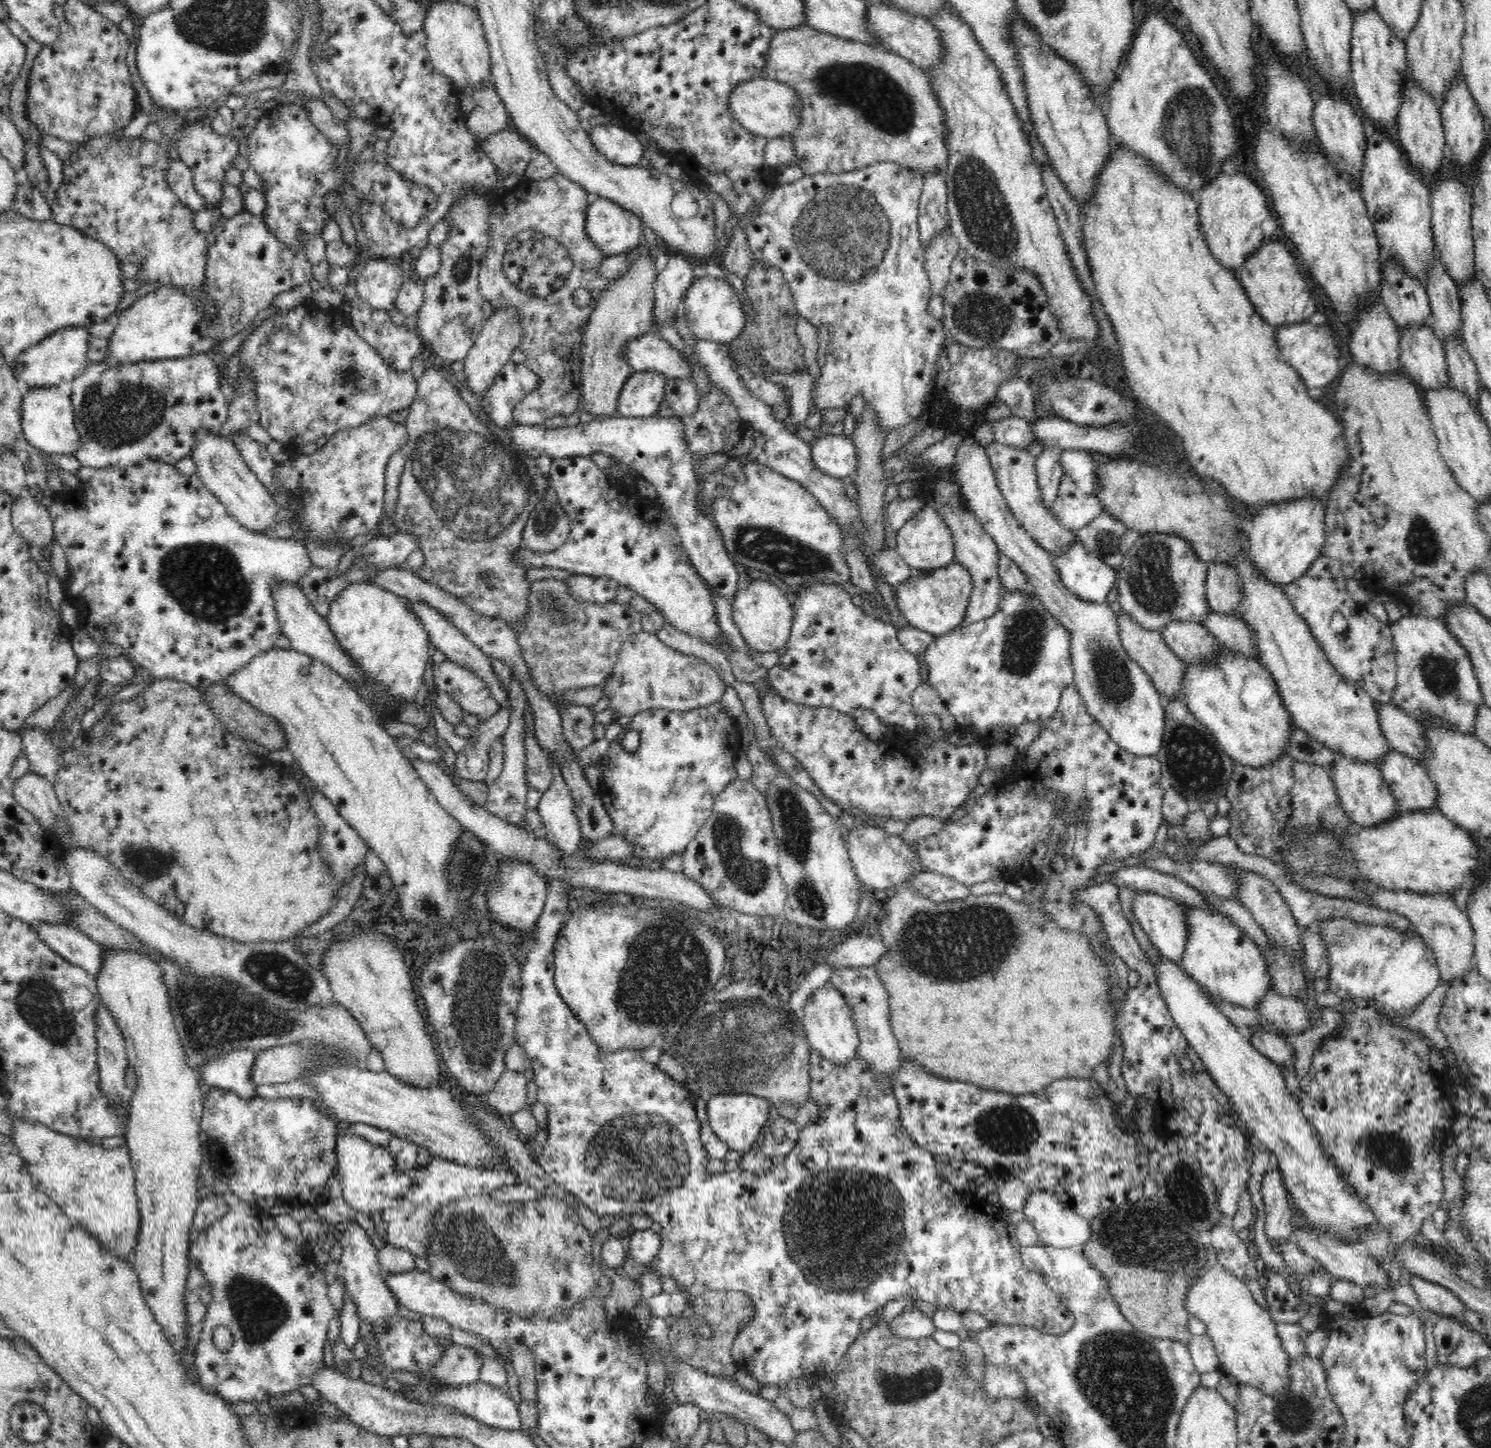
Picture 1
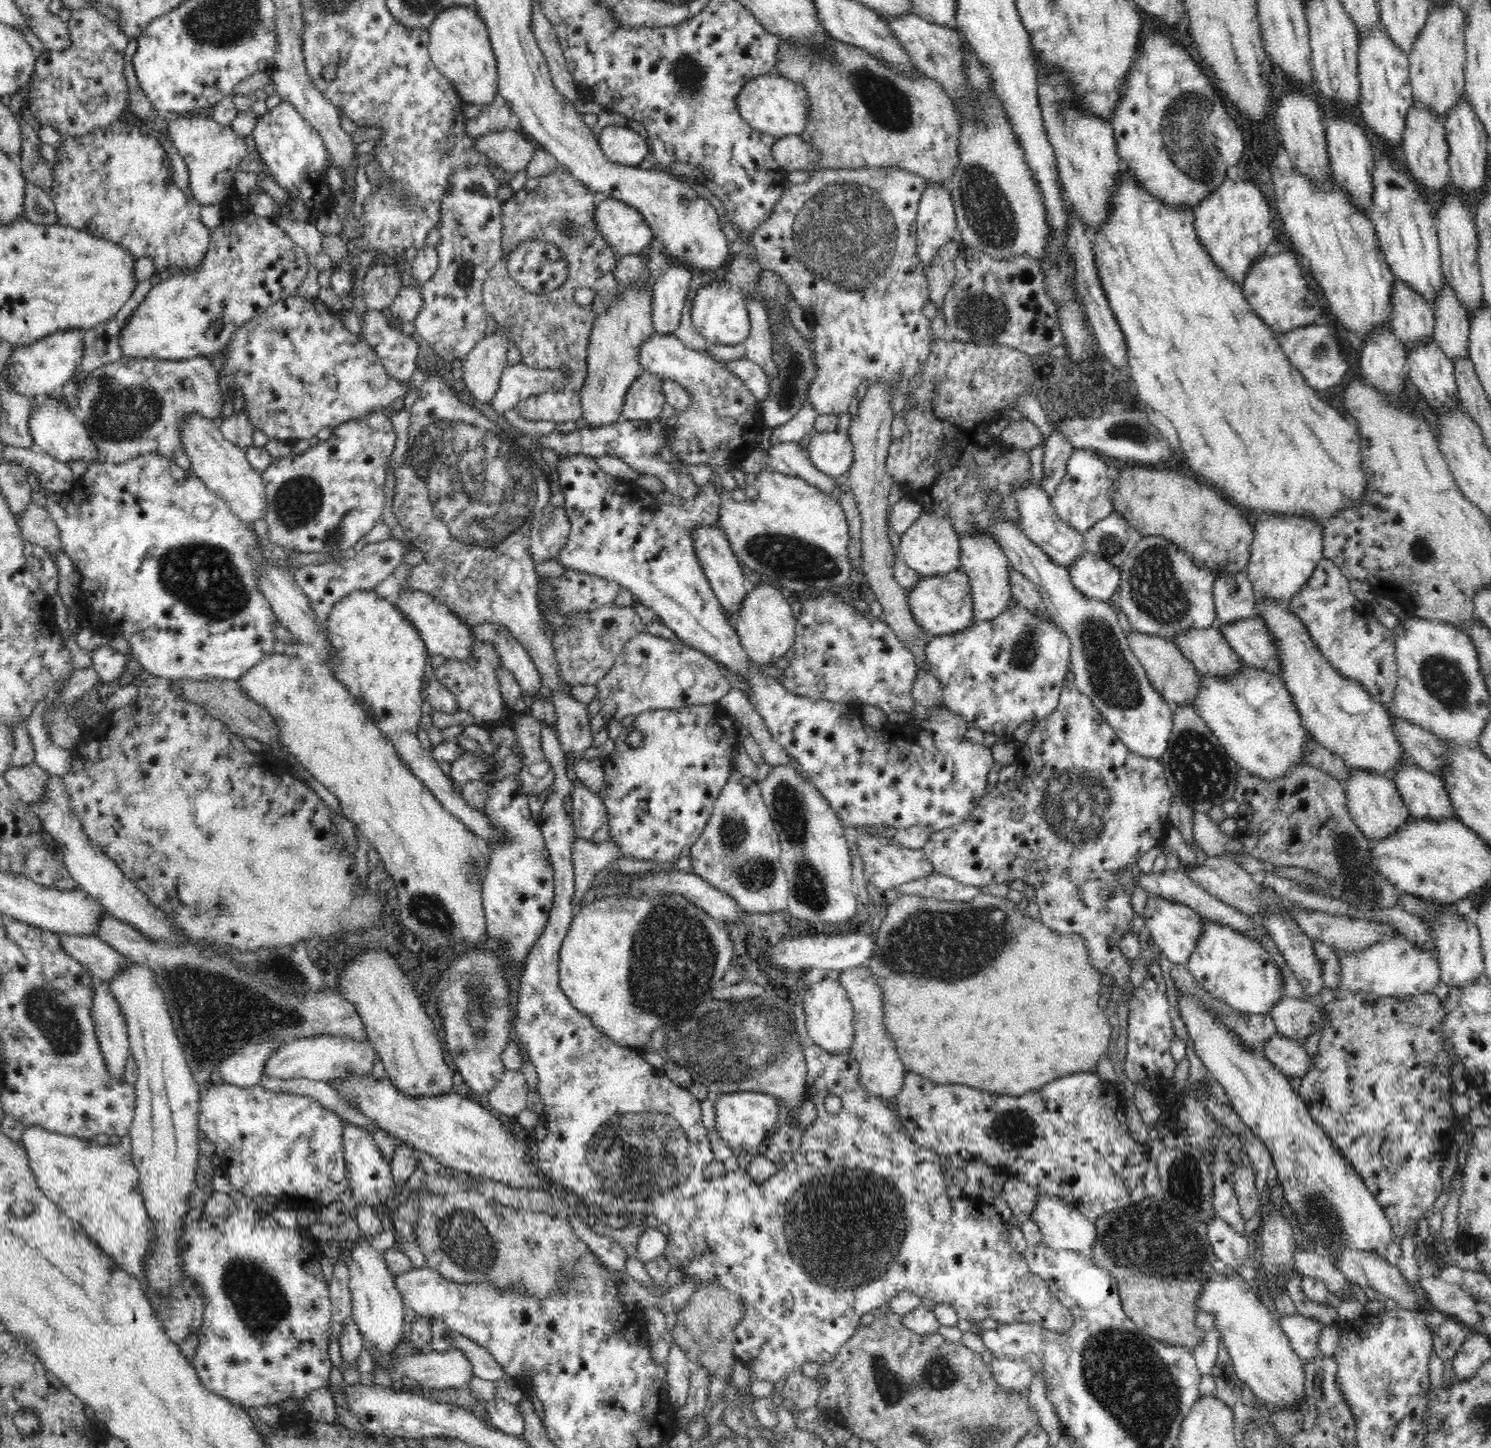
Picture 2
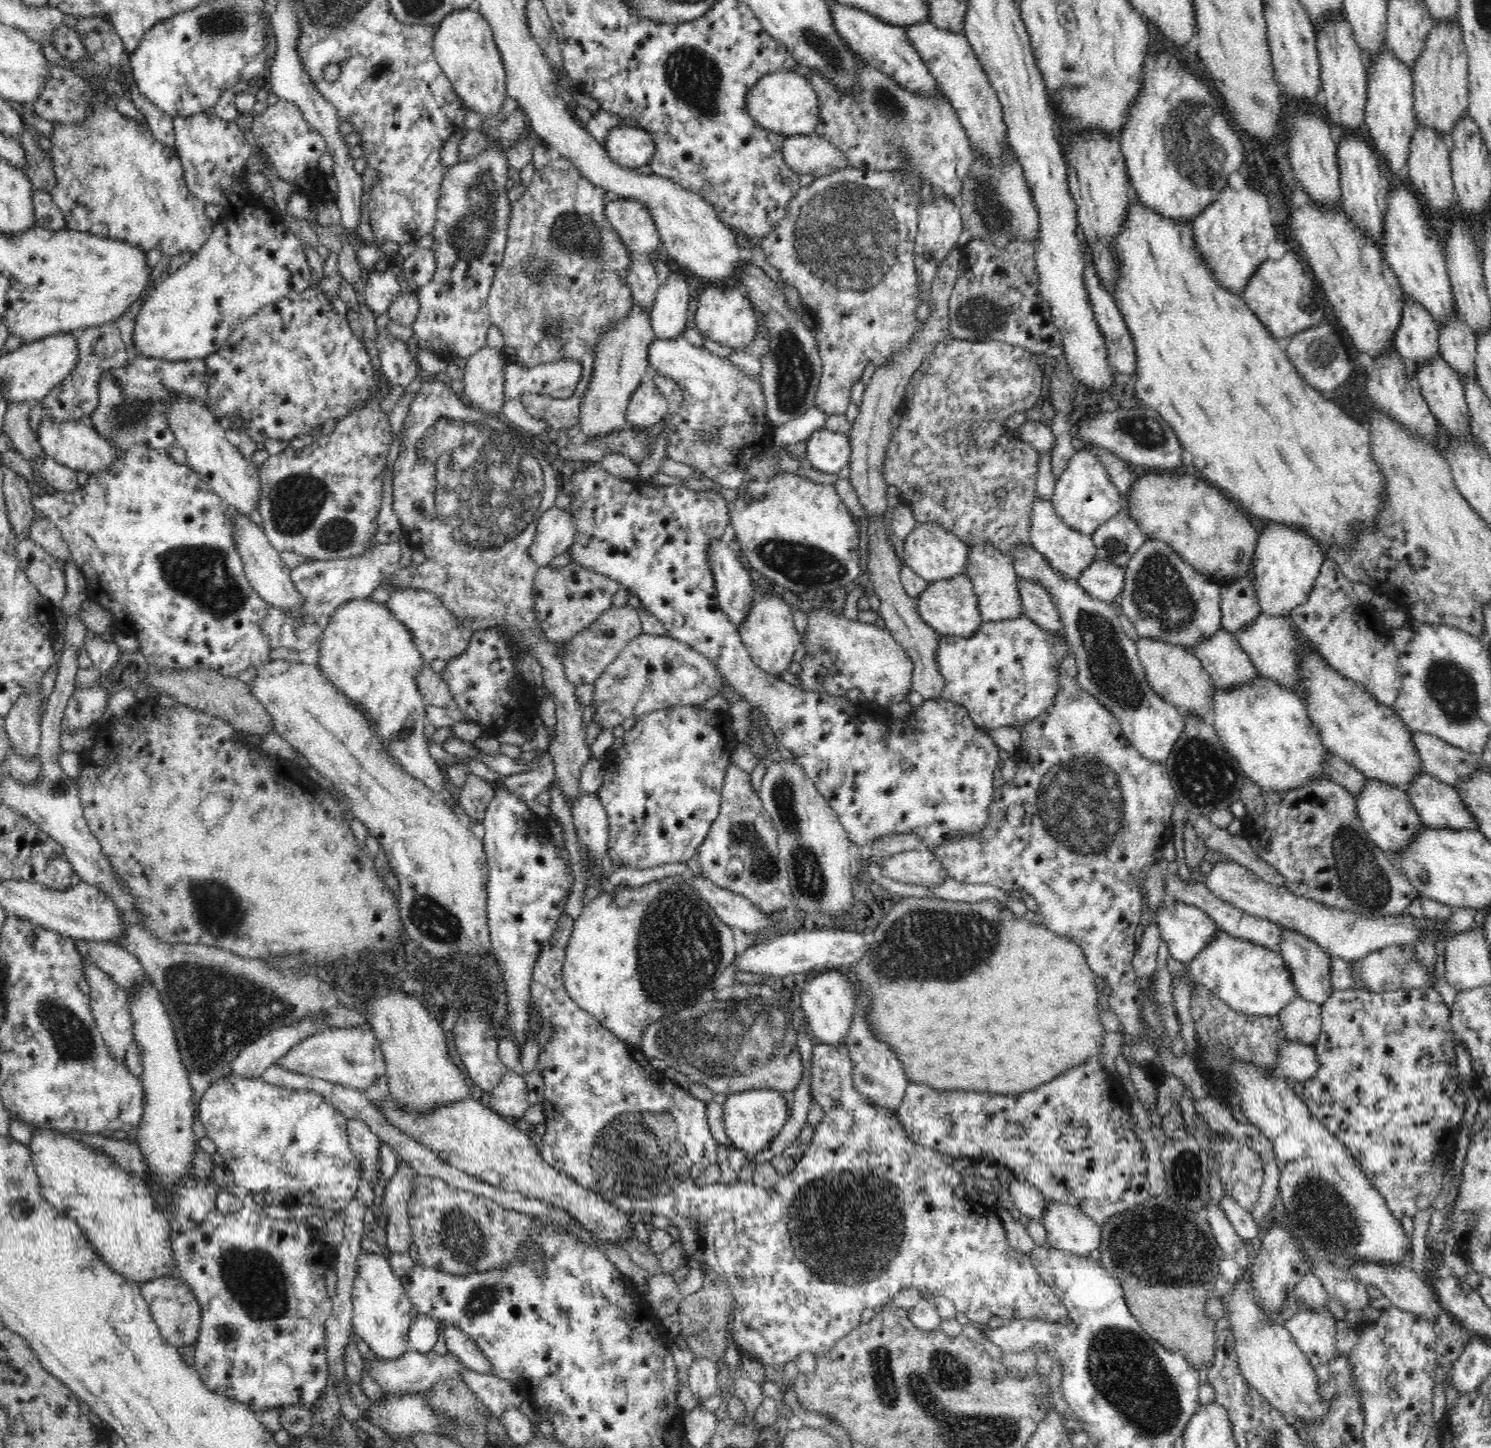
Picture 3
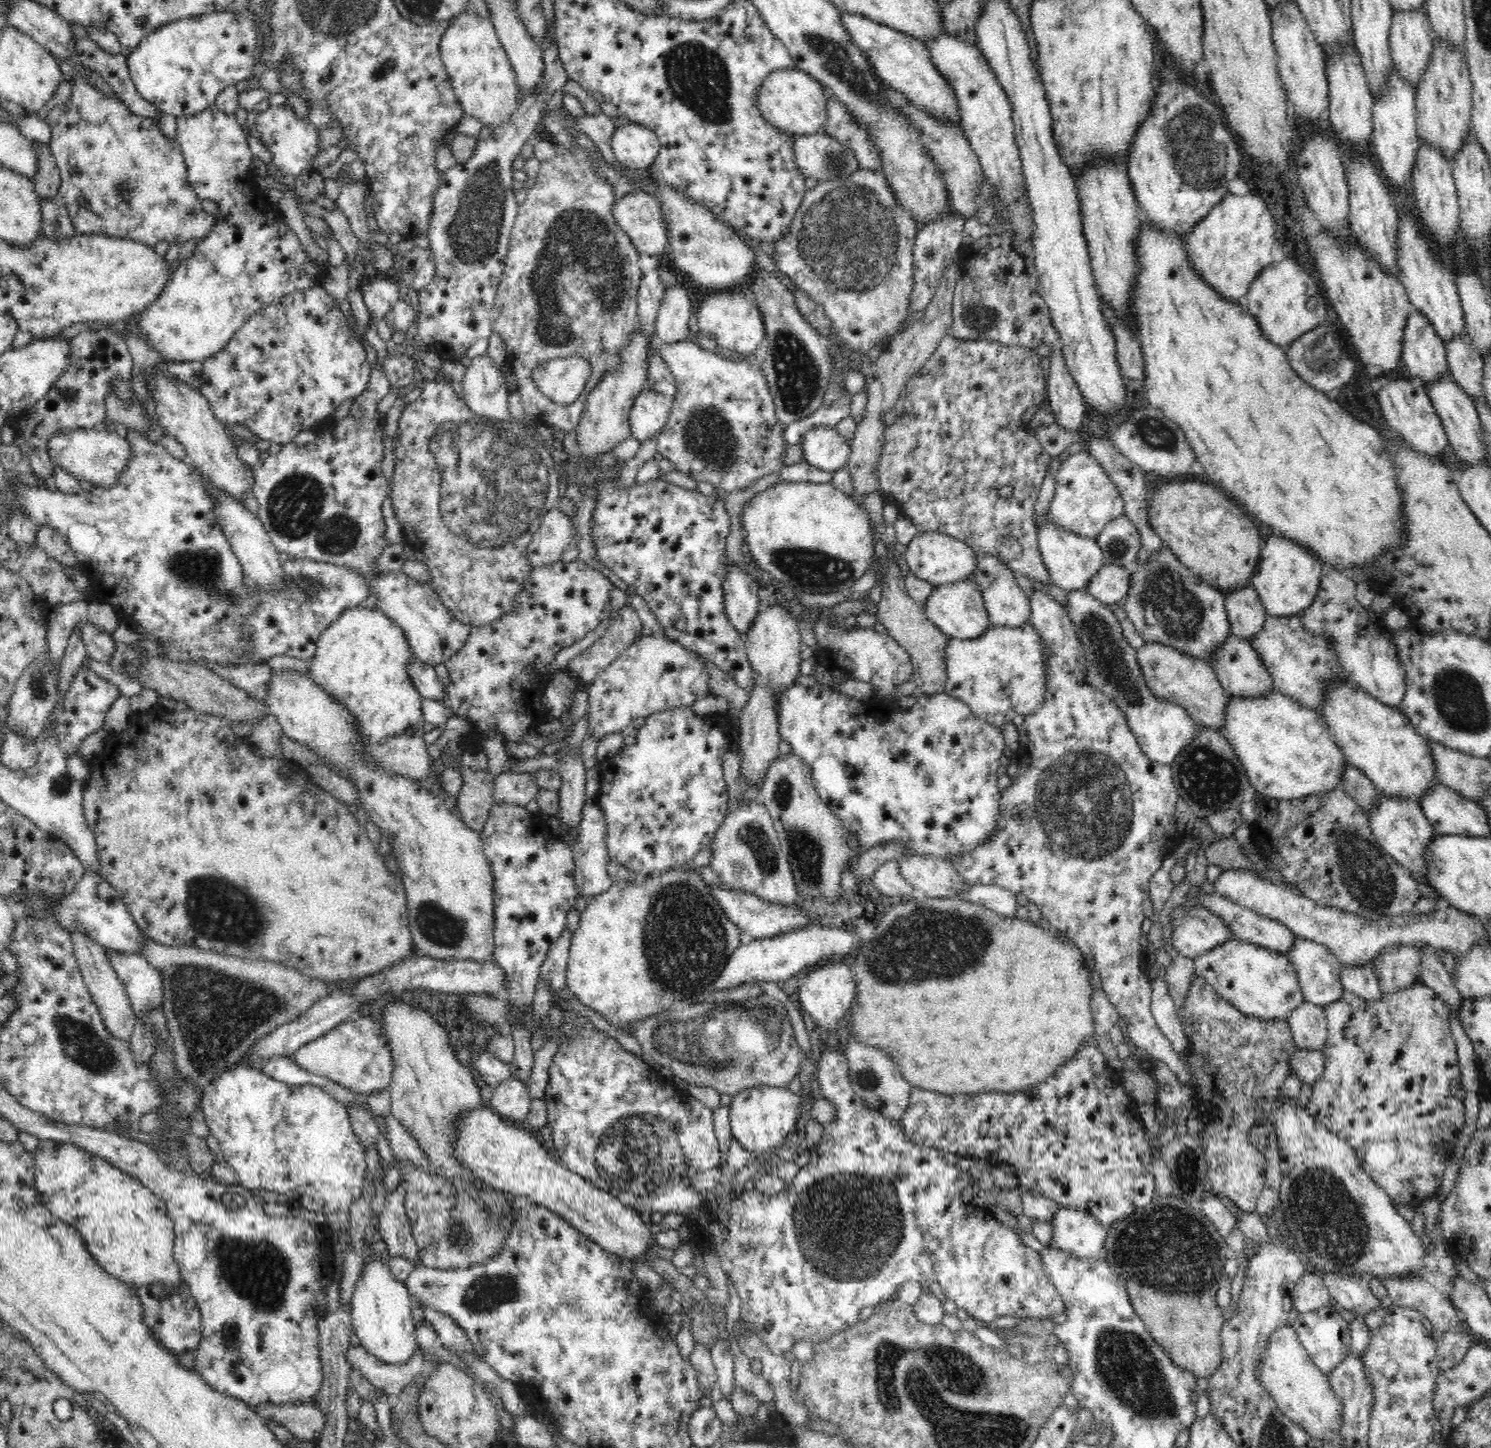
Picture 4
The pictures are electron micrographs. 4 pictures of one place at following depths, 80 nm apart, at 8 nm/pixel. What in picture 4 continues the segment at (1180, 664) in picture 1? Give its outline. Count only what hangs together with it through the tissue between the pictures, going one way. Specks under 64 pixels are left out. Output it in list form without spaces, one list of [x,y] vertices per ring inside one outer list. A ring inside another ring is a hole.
[[[1146,642],[1137,650],[1137,660],[1144,680],[1156,697],[1180,705],[1200,726],[1219,732],[1223,729],[1226,705],[1230,694],[1224,692],[1209,662],[1187,656],[1178,649],[1155,642]]]

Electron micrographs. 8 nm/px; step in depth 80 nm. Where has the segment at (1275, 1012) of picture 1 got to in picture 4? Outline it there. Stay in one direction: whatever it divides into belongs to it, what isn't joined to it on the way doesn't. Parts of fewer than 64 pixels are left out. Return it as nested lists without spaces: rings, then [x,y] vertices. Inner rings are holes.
[[[1304,1002],[1287,1016],[1292,1036],[1297,1047],[1321,1051],[1326,1044],[1326,1011],[1321,1006]]]

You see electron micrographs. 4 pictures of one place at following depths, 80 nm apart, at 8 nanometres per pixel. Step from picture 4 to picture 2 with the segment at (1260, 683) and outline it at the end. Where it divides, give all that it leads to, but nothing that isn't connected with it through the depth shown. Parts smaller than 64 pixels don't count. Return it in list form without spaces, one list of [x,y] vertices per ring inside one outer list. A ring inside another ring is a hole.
[[[1216,623],[1208,628],[1191,628],[1175,636],[1175,645],[1202,675],[1227,677],[1239,671],[1242,659],[1232,650]]]

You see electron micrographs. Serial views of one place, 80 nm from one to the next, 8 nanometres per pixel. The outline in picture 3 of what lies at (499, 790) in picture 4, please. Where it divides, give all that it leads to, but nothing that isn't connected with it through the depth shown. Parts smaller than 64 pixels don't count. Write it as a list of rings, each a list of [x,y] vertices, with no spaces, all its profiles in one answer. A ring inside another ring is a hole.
[[[549,753],[536,754],[536,760],[531,761],[529,770],[504,777],[496,782],[498,787],[506,787],[508,791],[516,793],[529,805],[535,802],[535,798],[543,792],[552,782],[556,781],[554,761]]]

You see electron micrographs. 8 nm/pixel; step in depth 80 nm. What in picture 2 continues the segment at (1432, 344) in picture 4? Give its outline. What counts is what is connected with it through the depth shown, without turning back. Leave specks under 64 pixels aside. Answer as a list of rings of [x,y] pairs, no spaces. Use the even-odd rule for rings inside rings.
[[[1395,277],[1391,296],[1391,327],[1406,352],[1416,344],[1433,339],[1435,314],[1420,293]]]

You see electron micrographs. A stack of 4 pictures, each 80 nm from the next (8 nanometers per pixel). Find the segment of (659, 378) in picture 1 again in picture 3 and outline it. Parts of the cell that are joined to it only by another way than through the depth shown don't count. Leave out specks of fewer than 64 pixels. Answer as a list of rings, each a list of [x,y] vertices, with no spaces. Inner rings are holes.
[[[649,375],[634,390],[626,412],[629,426],[636,427],[636,429],[644,432],[646,432],[646,428],[652,427],[663,420],[672,409],[668,400],[656,388],[652,378],[654,376]]]

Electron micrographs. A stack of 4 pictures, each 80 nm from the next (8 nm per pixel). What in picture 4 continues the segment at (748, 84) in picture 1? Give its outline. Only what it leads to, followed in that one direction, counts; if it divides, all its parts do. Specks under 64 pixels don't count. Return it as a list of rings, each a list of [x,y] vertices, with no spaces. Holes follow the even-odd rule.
[[[795,67],[770,73],[760,85],[757,103],[763,118],[782,132],[811,135],[822,131],[827,119],[827,95],[824,86],[807,72]]]

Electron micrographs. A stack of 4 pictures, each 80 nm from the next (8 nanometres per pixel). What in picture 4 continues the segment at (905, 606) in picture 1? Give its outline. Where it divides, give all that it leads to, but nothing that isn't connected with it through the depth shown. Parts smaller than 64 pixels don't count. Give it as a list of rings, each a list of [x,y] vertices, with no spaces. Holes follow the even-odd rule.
[[[972,578],[933,585],[932,592],[924,604],[924,610],[927,618],[946,636],[960,640],[974,639],[990,626],[982,593],[978,590],[977,583]]]

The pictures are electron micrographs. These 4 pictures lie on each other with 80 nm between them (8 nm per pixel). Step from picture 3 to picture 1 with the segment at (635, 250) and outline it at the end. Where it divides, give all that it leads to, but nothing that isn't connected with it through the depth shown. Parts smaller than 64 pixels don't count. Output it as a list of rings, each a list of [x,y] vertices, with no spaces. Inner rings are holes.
[[[592,197],[585,216],[585,231],[603,254],[629,253],[642,242],[643,222],[633,212],[602,197]]]

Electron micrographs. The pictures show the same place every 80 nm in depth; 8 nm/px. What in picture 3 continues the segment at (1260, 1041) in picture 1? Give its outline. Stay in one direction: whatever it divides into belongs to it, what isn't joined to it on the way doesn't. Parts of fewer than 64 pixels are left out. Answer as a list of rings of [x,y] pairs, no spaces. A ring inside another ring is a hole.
[[[1288,1040],[1281,1042],[1275,1064],[1283,1070],[1288,1080],[1305,1082],[1308,1077],[1316,1074],[1319,1062],[1314,1046]]]

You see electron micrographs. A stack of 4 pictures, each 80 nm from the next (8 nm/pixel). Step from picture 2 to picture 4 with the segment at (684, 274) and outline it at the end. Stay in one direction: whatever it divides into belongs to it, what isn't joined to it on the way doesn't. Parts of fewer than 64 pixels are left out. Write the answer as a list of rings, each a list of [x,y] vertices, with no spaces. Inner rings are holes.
[[[684,286],[665,288],[655,318],[655,336],[659,342],[672,344],[687,338],[690,332],[690,309],[694,300]]]

